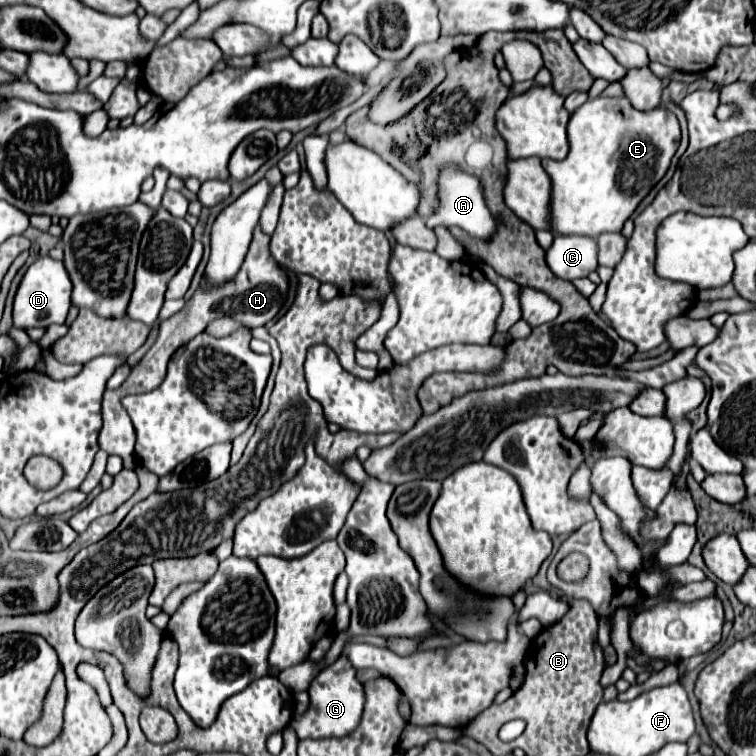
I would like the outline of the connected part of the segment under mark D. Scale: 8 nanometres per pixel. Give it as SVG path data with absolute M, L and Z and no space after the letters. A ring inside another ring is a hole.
M50 256L38 258L28 272L24 274L20 288L14 298L14 328L48 328L50 324L64 324L68 308L70 308L70 292L72 292L72 282L66 274L66 268L62 262L52 260Z

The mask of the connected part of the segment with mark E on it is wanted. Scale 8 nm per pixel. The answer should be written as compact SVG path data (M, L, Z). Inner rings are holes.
M626 96L622 98L594 98L586 100L568 122L568 144L570 152L564 160L542 160L542 166L552 182L550 194L550 230L562 236L580 234L598 238L604 232L620 232L624 222L632 216L642 198L662 180L672 156L680 146L680 124L678 118L658 106L654 110L636 110Z

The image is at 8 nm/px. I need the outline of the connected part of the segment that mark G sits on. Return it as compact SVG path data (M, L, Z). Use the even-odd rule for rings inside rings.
M340 656L332 666L322 670L310 684L310 706L302 716L294 716L290 728L296 732L298 740L304 738L342 738L358 726L364 708L364 690L356 678L356 670L348 658Z

